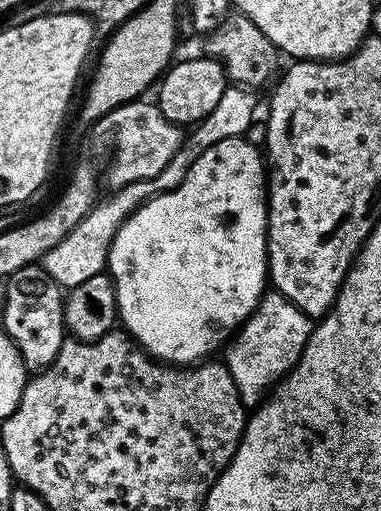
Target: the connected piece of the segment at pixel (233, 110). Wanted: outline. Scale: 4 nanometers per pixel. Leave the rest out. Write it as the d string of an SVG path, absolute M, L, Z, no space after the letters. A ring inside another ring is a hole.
M236 84L228 85L219 103L207 117L189 132L190 135L189 133L186 135L179 152L172 157L170 164L163 168L163 172L159 176L148 178L147 181L135 181L133 184L127 184L117 191L112 191L105 200L103 198L94 203L88 216L81 220L55 248L49 249L45 253L41 259L42 269L47 271L59 286L67 290L73 289L85 280L102 273L108 265L109 250L115 232L148 197L177 187L189 170L190 164L202 155L211 144L217 144L225 139L242 137L245 134L257 116L255 114L256 94L258 93L254 89L248 87Z

